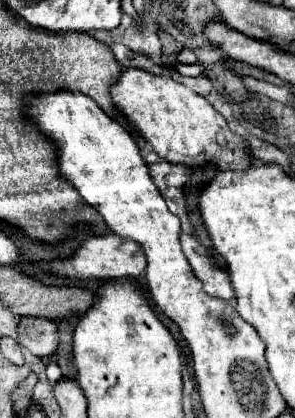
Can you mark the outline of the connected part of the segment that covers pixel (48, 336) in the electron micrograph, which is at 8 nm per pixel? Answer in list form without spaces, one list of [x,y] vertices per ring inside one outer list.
[[[21,318],[17,326],[19,344],[35,356],[51,356],[57,350],[57,324],[47,318]]]

